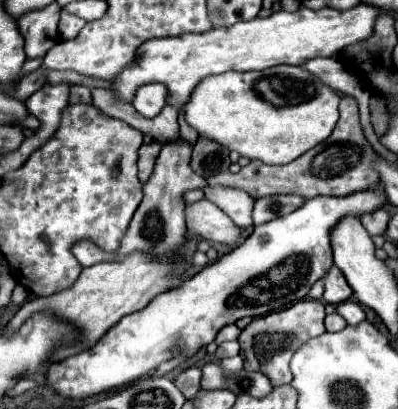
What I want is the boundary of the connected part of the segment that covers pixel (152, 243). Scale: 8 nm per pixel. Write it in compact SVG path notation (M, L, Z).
M185 141L163 145L161 155L155 163L155 171L151 179L147 181L147 185L143 187L145 197L133 215L133 221L127 229L127 235L121 241L121 247L115 253L105 253L93 241L83 239L71 247L71 253L75 255L75 259L83 267L91 267L101 261L113 261L113 259L121 261L131 251L145 251L145 253L153 253L155 257L167 257L175 249L181 249L181 245L185 243L185 231L187 231L185 227L185 205L187 203L183 201L183 195L189 189L203 189L207 185L205 177L199 177L189 167L189 159L191 159L191 147Z

